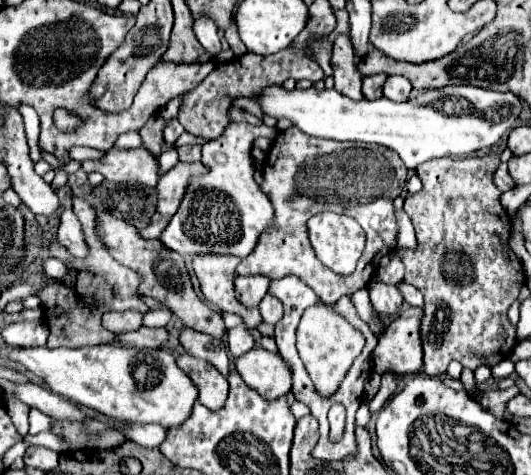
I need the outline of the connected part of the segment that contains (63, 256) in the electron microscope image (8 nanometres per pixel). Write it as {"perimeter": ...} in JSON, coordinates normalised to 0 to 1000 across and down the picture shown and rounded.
{"perimeter":[[[136,408],[136,442],[147,455],[154,484],[158,484],[158,505],[166,518],[166,539],[162,543],[143,543],[121,522],[109,505],[98,505],[90,526],[102,543],[117,547],[124,556],[124,577],[109,589],[90,594],[79,602],[68,623],[79,632],[79,657],[83,657],[83,678],[94,691],[90,707],[90,733],[151,733],[151,728],[173,728],[173,724],[207,724],[215,716],[215,703],[203,699],[192,686],[192,661],[200,653],[260,653],[260,657],[279,657],[282,648],[267,636],[260,619],[260,598],[264,598],[264,577],[222,556],[192,518],[177,488],[181,472],[181,446],[177,438],[158,421]]]}

